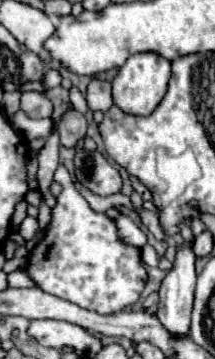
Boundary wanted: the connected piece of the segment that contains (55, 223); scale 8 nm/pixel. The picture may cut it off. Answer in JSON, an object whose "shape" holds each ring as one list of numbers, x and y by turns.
{"shape":[[65,190,51,210,51,224,45,238,33,248,25,272,47,294,69,300,81,308,99,314,125,310,139,300,147,280,139,250,123,244,117,236,115,220,93,212,79,192,67,198,63,198,63,194]]}

